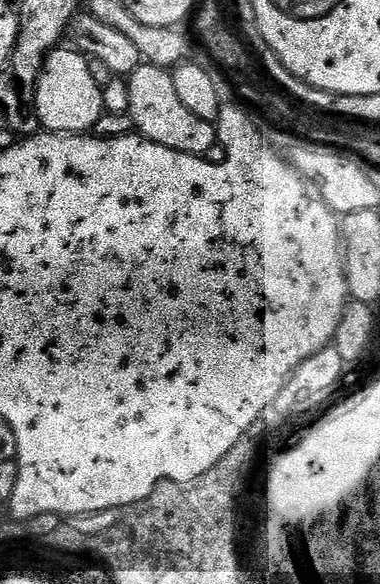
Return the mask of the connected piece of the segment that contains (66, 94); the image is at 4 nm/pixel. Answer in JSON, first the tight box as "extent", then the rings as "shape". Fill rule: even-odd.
{"extent":[36,47,105,134],"shape":[[[64,47],[49,52],[44,60],[44,69],[40,71],[40,80],[36,83],[36,113],[40,115],[41,125],[49,132],[88,134],[95,129],[98,118],[105,113],[104,90],[98,86],[98,82],[94,82],[88,60],[79,51]]]}

